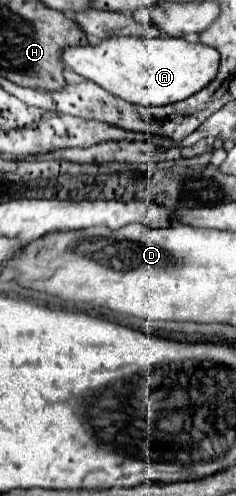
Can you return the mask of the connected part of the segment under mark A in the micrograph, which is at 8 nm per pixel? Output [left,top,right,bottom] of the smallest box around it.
[60,36,220,106]

